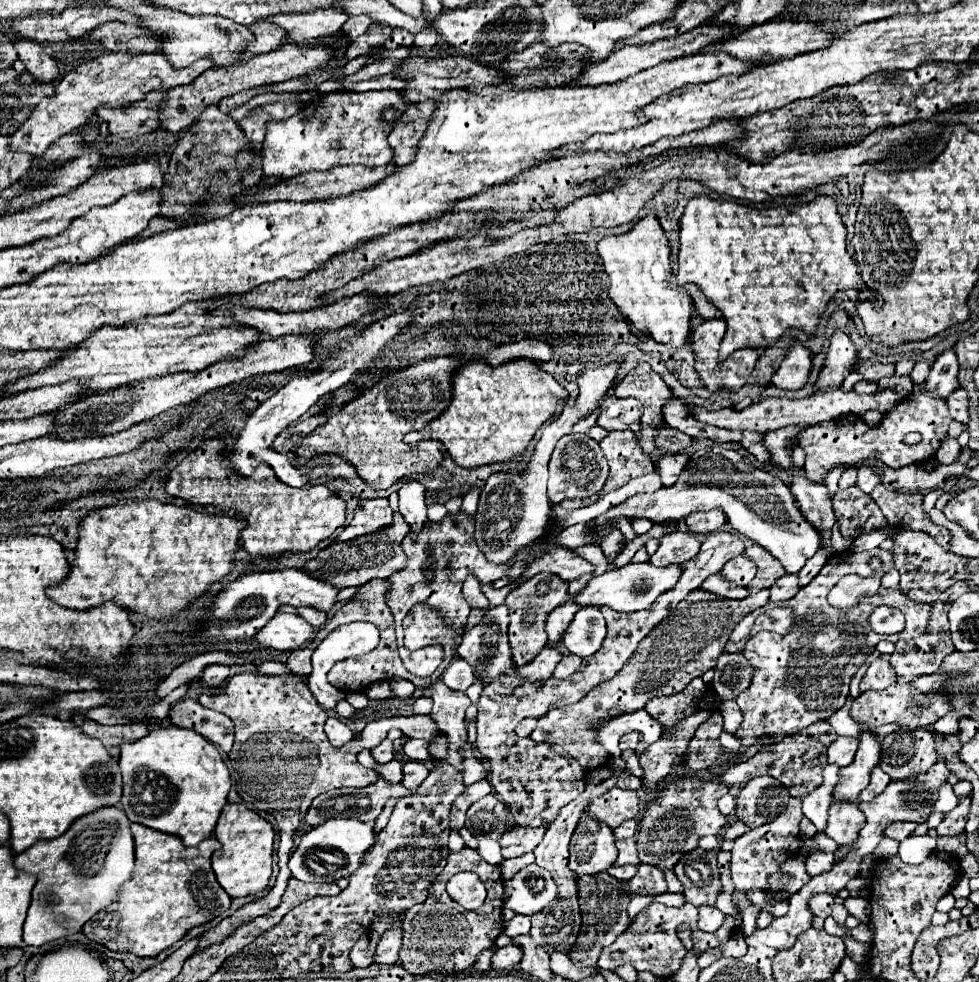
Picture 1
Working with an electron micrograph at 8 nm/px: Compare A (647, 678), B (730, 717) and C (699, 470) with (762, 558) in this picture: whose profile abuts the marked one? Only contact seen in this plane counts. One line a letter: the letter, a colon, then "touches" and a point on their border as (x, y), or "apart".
A: touches (759, 591)
B: apart
C: touches (772, 555)

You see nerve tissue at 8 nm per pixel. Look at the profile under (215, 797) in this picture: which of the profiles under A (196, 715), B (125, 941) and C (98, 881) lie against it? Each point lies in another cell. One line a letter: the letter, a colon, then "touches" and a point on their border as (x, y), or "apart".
A: touches (197, 732)
B: touches (171, 834)
C: touches (125, 813)

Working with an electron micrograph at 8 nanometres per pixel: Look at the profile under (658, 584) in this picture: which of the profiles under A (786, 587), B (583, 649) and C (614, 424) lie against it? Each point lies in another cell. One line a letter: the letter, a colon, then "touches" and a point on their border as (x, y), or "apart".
A: apart
B: touches (589, 605)
C: apart

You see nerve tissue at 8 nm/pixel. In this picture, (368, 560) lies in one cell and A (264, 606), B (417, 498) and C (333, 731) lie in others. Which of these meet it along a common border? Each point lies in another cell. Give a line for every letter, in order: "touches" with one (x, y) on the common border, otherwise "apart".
A: touches (321, 580)
B: touches (404, 520)
C: apart

